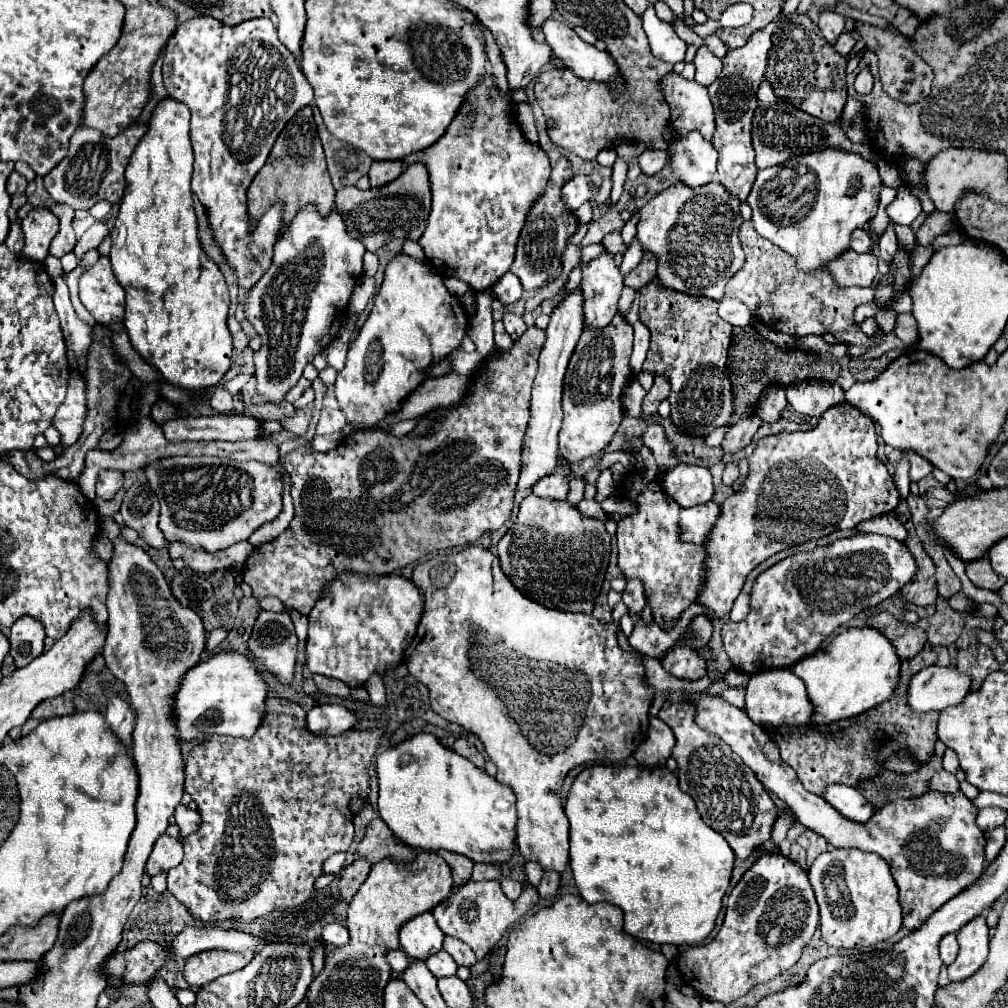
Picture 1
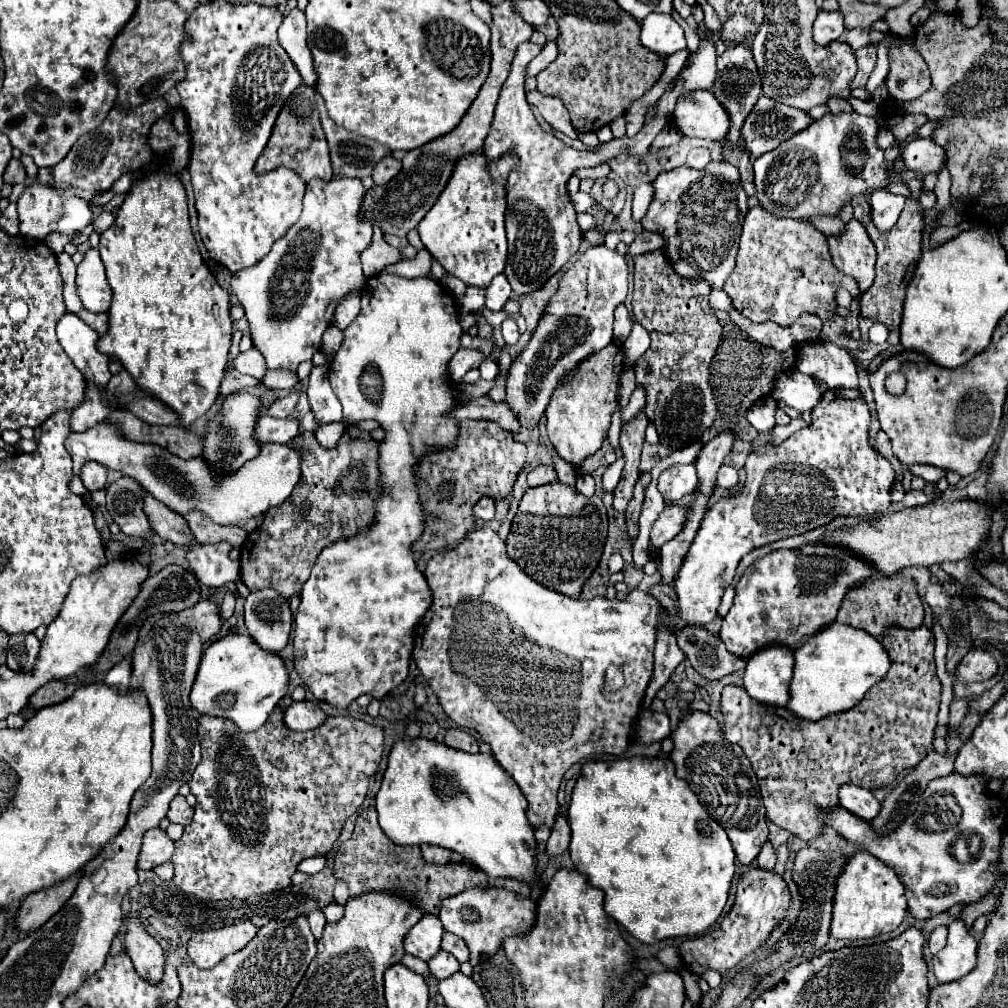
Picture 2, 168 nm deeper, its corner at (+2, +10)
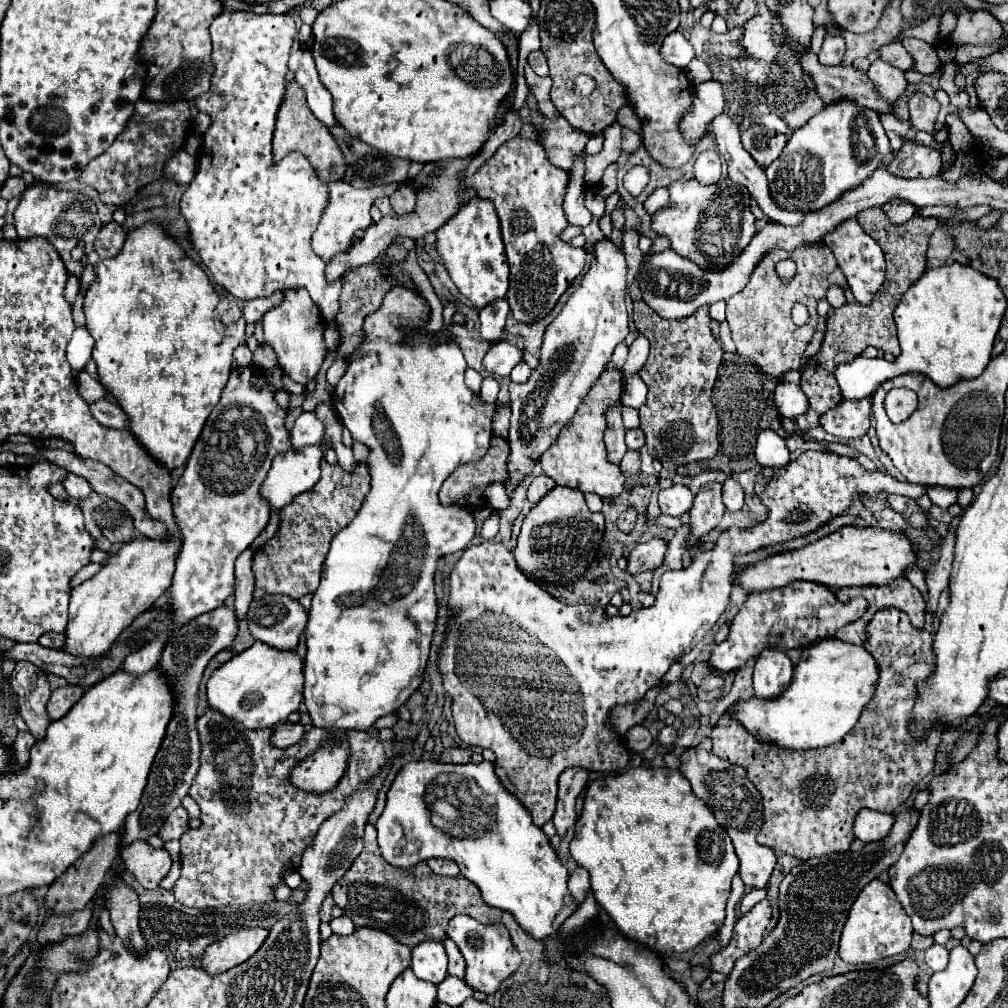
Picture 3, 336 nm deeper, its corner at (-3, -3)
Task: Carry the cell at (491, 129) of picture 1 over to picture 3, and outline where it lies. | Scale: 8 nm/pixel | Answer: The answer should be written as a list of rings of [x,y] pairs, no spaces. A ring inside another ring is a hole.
[[[473,198],[463,204],[437,232],[437,254],[459,292],[477,308],[503,298],[509,288],[509,266],[501,238],[501,224],[489,200]]]

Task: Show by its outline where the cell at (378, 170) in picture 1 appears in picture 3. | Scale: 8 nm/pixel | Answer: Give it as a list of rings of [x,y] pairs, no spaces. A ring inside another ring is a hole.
[[[399,184],[399,188],[389,196],[389,200],[391,200],[391,208],[397,214],[407,214],[415,206],[415,192],[407,184]]]

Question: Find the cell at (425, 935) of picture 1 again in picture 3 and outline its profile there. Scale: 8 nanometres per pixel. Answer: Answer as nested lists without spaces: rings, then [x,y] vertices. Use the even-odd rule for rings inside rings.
[[[425,940],[413,948],[411,970],[431,984],[439,984],[447,974],[447,954],[441,942]]]

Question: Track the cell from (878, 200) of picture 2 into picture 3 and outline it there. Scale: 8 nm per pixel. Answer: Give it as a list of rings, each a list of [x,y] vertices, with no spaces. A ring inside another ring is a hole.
[[[891,202],[891,204],[887,204],[887,206],[881,206],[881,210],[885,212],[885,216],[887,216],[887,218],[891,220],[891,224],[895,224],[895,226],[905,224],[905,222],[917,212],[917,208],[911,206],[909,202]]]

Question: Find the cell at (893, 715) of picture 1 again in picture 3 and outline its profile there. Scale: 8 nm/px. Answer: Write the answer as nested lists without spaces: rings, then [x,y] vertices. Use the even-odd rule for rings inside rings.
[[[887,608],[879,610],[867,626],[867,642],[865,648],[875,656],[879,662],[879,686],[875,698],[869,702],[867,710],[863,710],[855,728],[845,734],[843,740],[825,746],[825,748],[811,748],[811,750],[787,750],[769,742],[761,742],[751,732],[747,732],[733,716],[723,712],[719,722],[711,732],[713,740],[713,754],[721,756],[729,762],[735,762],[747,770],[751,782],[755,782],[757,790],[763,796],[763,828],[757,834],[759,844],[773,848],[775,852],[791,854],[801,860],[817,858],[823,854],[833,854],[847,850],[853,842],[851,826],[853,818],[861,808],[881,810],[881,812],[895,812],[905,800],[911,796],[911,790],[931,774],[935,764],[935,752],[941,742],[943,730],[939,726],[929,728],[927,734],[917,740],[911,738],[911,722],[913,722],[913,708],[917,702],[917,684],[931,678],[935,670],[935,652],[933,652],[933,636],[927,630],[919,630],[911,626],[907,614]]]

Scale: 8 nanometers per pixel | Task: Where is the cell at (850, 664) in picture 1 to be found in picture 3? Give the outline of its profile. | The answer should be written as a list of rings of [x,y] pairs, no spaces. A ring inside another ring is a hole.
[[[829,638],[829,640],[817,642],[815,646],[803,648],[801,660],[793,672],[793,682],[783,696],[779,696],[775,702],[763,702],[759,698],[741,700],[735,704],[735,718],[763,742],[775,742],[787,748],[829,746],[833,742],[839,742],[857,724],[861,710],[875,694],[877,680],[879,680],[879,664],[863,646]]]

